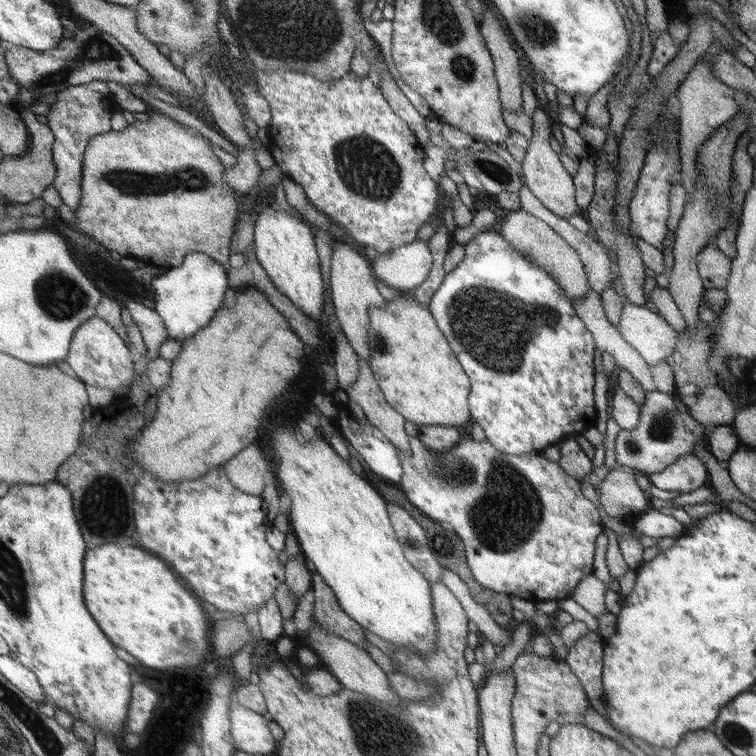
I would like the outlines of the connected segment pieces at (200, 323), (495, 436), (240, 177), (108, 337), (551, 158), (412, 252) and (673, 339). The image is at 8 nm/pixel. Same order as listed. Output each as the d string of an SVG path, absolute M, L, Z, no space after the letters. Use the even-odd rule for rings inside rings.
M192 252L178 267L168 269L152 282L155 296L155 312L164 320L170 339L185 340L195 335L218 314L226 290L228 278L226 270L218 261L206 253Z
M494 230L480 232L466 244L465 249L466 255L462 262L447 274L442 286L432 295L430 308L432 317L438 322L440 332L443 332L444 336L448 336L448 344L452 344L452 348L456 348L456 356L460 356L460 364L464 364L464 368L468 368L466 370L467 376L472 382L470 401L473 422L478 422L483 428L486 439L490 441L490 444L495 445L500 451L514 456L527 455L534 451L542 452L548 447L558 446L563 440L576 434L582 434L588 428L592 428L596 424L596 408L594 408L594 356L596 354L594 354L594 340L592 340L590 331L586 330L585 324L577 316L567 294L560 288L559 283L543 269L540 269L538 265L531 264L531 260L528 260L523 254L515 252L515 249L507 244L502 233L496 233ZM524 330L528 334L532 332L532 336L528 336L528 340L522 342L518 338L518 334L522 334Z
M245 147L240 149L236 165L227 167L225 179L231 188L240 192L240 196L245 196L257 184L260 175L261 168L258 160L256 160L256 154L250 148Z
M92 317L78 328L65 361L77 377L89 386L116 389L135 380L135 362L127 343L106 321Z
M541 104L532 114L533 120L533 138L528 145L526 156L523 162L523 174L525 182L532 191L532 194L553 213L559 214L564 219L570 217L570 214L578 212L578 206L574 202L574 184L570 176L564 176L566 168L558 160L558 154L550 148L550 134L552 134L553 120L549 113Z
M416 240L397 247L387 254L377 255L371 265L371 269L374 270L374 276L380 282L402 292L411 291L428 279L428 276L431 275L431 269L434 267L434 258L427 241Z
M627 300L621 311L619 333L632 348L644 357L649 366L667 360L681 342L681 334L674 330L662 316L652 313L646 306L640 307Z

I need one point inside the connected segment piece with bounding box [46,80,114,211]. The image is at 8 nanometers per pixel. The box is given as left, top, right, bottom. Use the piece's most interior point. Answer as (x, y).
(80, 112)

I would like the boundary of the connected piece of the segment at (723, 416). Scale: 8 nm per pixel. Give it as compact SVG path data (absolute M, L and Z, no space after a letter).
M722 386L706 387L697 393L696 403L687 408L688 414L707 431L720 425L731 425L737 412L732 397Z

